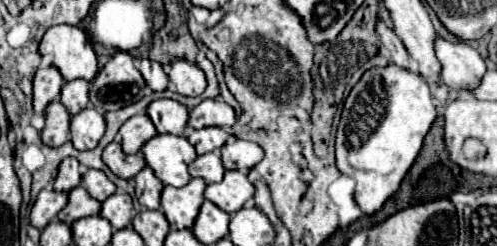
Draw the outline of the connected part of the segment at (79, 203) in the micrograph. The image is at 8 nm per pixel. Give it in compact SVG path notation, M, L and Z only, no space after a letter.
M83 185L75 187L69 191L69 201L67 205L59 211L59 221L71 225L73 221L77 219L83 219L83 217L91 217L91 215L99 215L99 209L101 209L101 203L95 201Z

